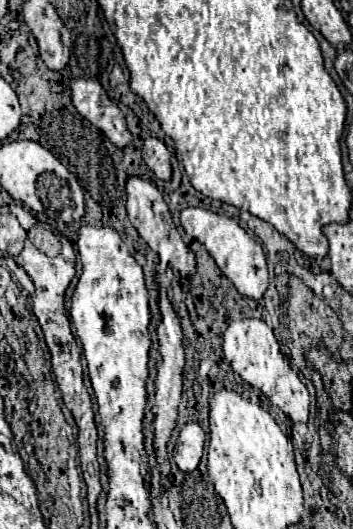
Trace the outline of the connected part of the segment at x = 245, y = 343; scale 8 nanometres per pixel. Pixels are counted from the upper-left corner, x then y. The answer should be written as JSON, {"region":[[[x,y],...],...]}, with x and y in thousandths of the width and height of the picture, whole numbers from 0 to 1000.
{"region":[[[697,601],[686,609],[654,609],[629,641],[635,675],[657,701],[686,713],[686,720],[742,739],[830,800],[873,796],[873,735],[850,720],[850,713],[822,698],[816,679],[793,667],[773,624],[742,603]]]}

